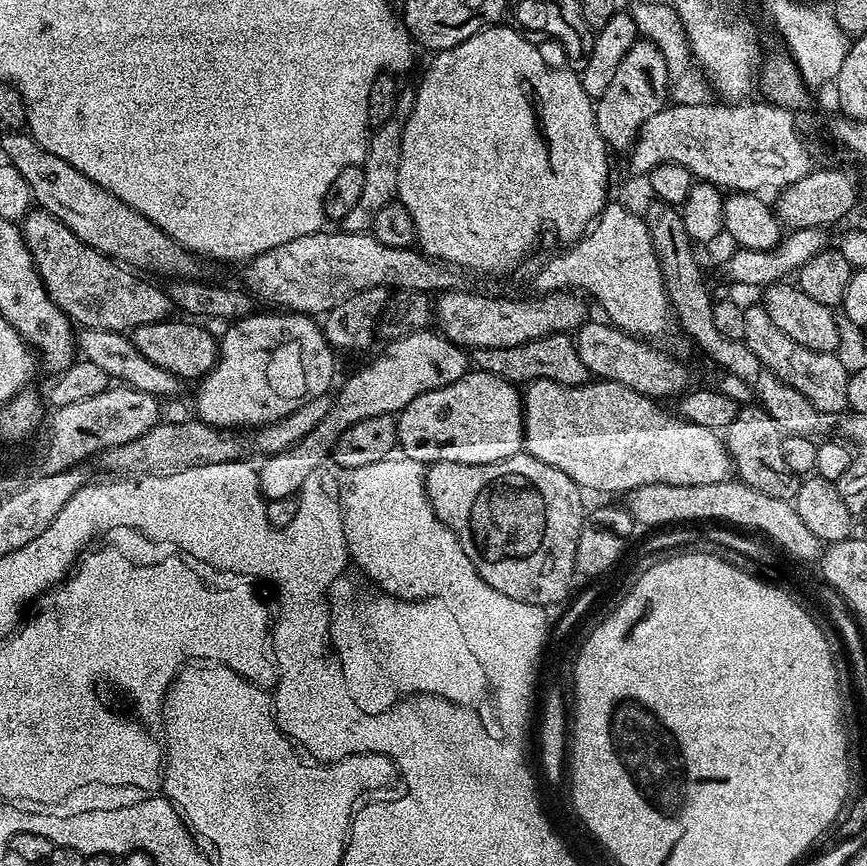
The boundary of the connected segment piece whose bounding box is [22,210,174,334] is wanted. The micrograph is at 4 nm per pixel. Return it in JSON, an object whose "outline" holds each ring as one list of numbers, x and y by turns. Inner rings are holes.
{"outline":[[43,210,29,211,22,221,24,241,34,258,40,281,52,299,67,314,73,325,101,328,104,331,131,333,138,326,167,320,174,305,167,291,151,284,143,275,86,246,54,214]]}

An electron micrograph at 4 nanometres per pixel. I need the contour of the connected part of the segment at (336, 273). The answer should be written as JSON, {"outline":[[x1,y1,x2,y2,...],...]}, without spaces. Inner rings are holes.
{"outline":[[328,231,282,242,282,246,274,246,274,250,247,261,242,268,247,291,261,301,264,299,268,303,265,305,316,318,367,288,439,294,457,287,457,273,447,263,433,260,415,247,386,246,368,232]]}

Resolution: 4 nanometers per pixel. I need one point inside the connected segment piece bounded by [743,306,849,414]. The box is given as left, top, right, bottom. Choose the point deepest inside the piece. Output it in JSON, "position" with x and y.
{"position":[819,376]}

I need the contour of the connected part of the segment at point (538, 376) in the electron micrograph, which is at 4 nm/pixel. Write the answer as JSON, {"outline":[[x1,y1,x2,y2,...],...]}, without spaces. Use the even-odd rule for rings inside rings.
{"outline":[[562,332,531,340,522,346,473,348,470,360,479,371,500,376,517,386,527,386,533,380,549,380,563,384,565,388,573,388,579,384,589,383,590,380,590,373,586,370,582,358,578,358,576,353,575,339]]}

